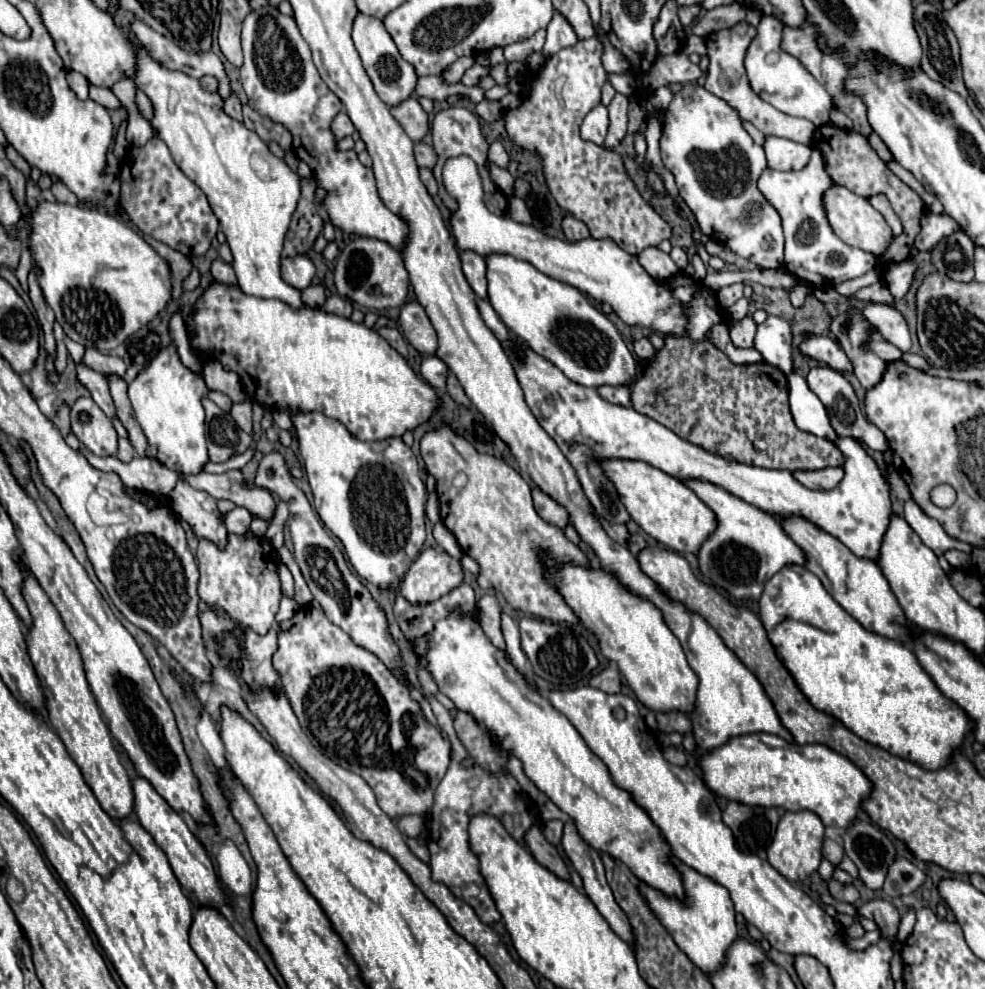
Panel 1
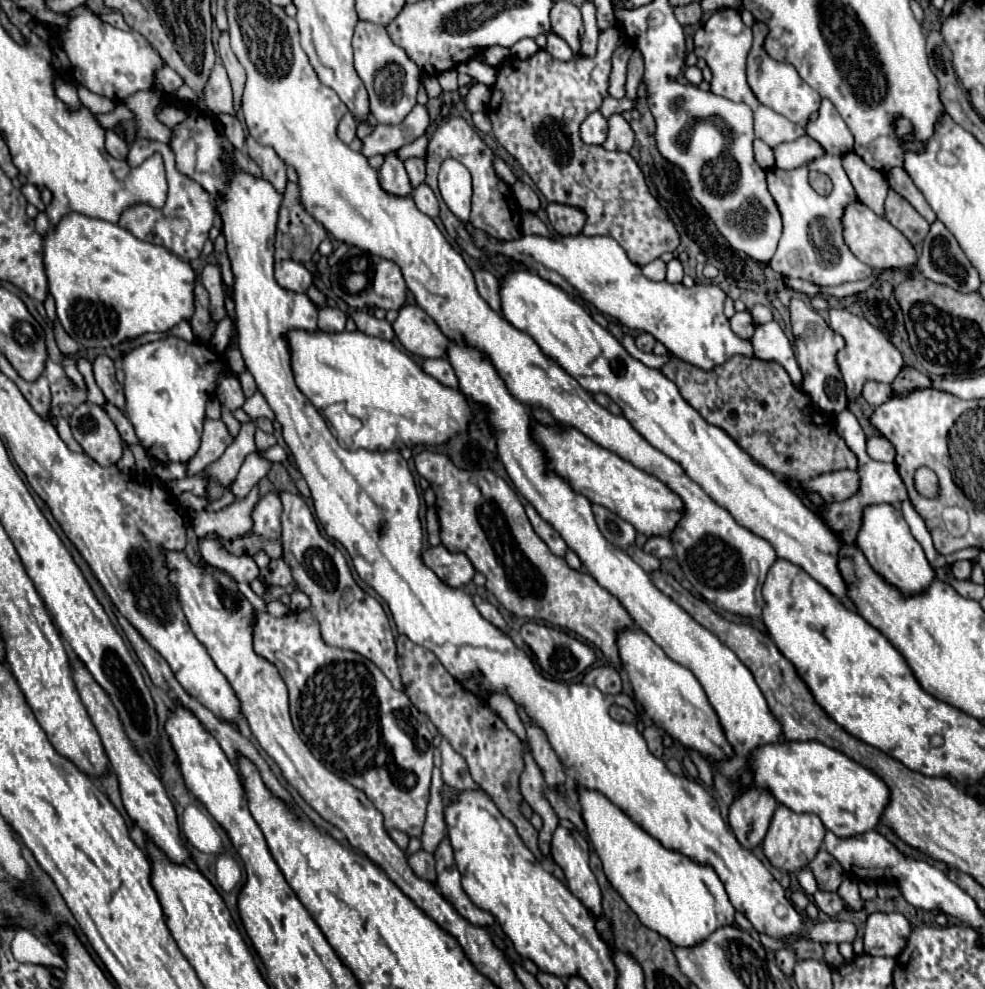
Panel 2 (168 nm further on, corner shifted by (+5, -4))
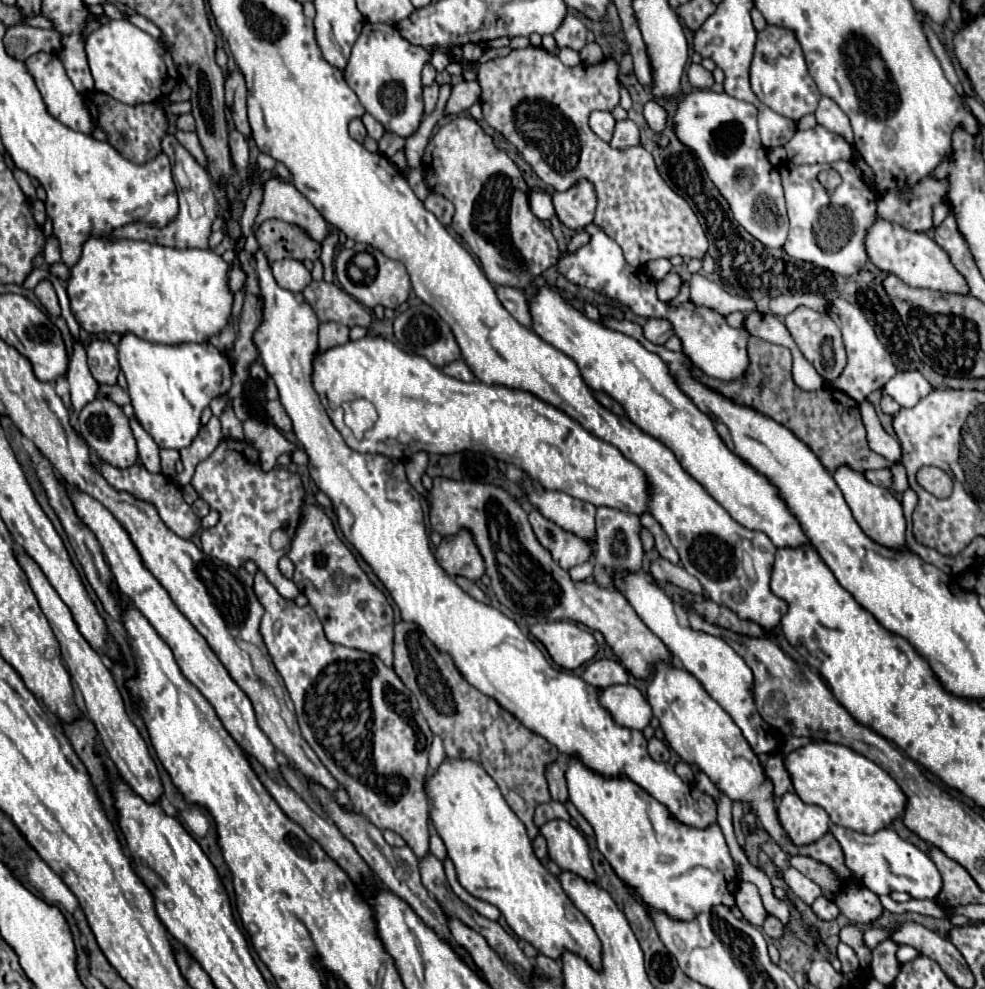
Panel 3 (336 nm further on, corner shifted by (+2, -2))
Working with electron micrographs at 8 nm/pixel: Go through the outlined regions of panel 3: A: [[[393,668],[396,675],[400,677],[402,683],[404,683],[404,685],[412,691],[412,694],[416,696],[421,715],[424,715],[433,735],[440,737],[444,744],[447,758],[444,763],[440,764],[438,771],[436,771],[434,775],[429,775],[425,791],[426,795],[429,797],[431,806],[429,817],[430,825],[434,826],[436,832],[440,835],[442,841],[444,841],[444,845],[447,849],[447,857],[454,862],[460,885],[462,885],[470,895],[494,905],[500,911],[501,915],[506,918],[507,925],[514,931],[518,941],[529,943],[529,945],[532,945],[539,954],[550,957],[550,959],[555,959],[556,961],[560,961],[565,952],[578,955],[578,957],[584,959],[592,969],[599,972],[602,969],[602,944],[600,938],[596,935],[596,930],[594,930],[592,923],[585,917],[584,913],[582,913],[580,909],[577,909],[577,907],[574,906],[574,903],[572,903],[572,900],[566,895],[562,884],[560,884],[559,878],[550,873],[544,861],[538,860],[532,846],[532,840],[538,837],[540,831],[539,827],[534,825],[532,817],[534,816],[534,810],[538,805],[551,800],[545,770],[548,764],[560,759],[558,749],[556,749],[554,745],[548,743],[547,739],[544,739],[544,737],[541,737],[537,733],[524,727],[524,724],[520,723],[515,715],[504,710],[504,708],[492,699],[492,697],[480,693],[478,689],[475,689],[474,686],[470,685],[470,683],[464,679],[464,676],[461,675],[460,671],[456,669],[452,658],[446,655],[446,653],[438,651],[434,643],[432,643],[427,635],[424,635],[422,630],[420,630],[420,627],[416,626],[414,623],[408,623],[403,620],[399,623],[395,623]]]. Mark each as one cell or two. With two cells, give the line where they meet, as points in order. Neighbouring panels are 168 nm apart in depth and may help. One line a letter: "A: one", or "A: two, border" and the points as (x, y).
A: two, border (447, 758), (470, 759), (476, 762), (495, 782), (505, 802), (523, 824), (531, 840)

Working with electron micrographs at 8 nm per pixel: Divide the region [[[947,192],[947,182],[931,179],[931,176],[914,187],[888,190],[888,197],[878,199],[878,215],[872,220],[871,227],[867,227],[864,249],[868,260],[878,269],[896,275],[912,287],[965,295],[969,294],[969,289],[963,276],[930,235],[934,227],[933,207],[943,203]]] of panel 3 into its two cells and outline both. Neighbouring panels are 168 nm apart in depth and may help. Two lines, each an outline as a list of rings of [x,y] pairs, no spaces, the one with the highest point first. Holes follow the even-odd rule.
[[[928,176],[914,187],[888,190],[888,197],[878,199],[878,215],[909,231],[932,233],[933,207],[943,203],[947,192],[945,180],[937,181]]]
[[[875,215],[871,227],[867,227],[863,243],[866,256],[873,265],[885,271],[886,274],[896,275],[912,287],[943,293],[969,294],[963,276],[956,270],[946,252],[934,242],[930,233],[909,231],[898,223],[886,221],[879,215]]]

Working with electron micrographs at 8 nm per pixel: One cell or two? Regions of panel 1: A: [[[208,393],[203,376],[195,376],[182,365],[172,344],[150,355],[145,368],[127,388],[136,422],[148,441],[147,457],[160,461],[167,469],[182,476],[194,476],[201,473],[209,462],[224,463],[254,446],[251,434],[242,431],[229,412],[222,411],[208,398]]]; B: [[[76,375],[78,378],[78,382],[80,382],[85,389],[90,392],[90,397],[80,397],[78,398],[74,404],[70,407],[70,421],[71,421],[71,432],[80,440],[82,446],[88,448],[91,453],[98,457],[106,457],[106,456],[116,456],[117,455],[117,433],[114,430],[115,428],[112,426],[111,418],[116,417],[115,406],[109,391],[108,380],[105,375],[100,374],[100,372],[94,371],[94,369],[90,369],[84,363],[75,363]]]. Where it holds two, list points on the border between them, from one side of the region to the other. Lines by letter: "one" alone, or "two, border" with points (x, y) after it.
A: two, border (206, 396), (200, 402), (204, 410), (204, 431), (209, 461)
B: two, border (91, 395), (94, 403), (110, 418)

